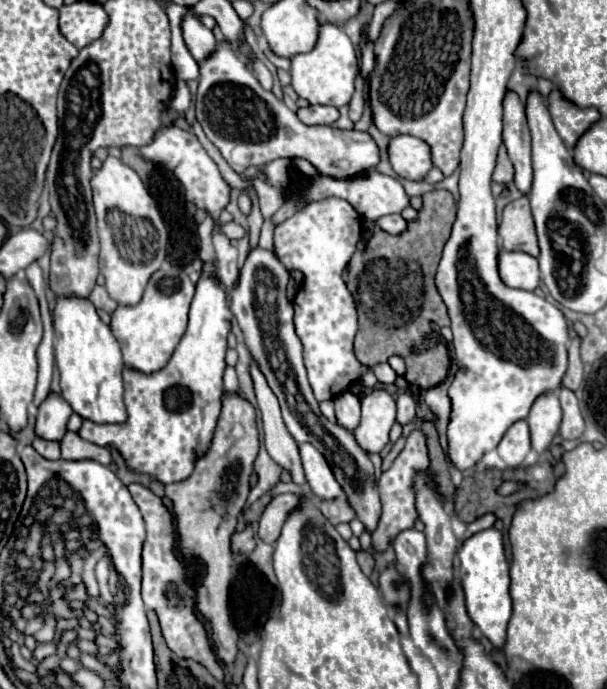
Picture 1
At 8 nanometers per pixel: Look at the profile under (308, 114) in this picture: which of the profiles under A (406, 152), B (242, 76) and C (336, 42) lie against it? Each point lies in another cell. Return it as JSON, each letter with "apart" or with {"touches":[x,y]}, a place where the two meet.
{"A":"apart","B":{"touches":[310,124]},"C":{"touches":[325,104]}}

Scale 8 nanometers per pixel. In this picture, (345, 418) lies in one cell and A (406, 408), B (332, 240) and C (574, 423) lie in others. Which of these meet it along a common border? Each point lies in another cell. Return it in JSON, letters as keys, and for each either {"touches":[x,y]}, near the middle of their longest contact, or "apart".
{"A":"apart","B":{"touches":[341,393]},"C":"apart"}

